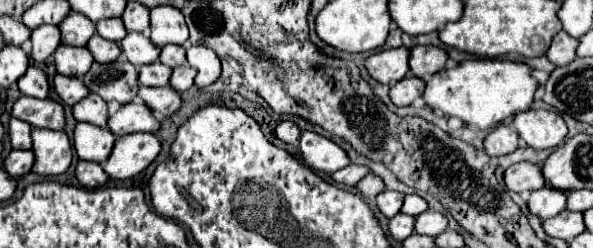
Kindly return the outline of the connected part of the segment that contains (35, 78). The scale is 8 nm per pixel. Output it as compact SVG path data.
M29 66L29 70L21 76L19 80L19 90L25 96L33 96L33 98L47 98L49 96L49 82L47 82L47 74L37 68L37 66Z

